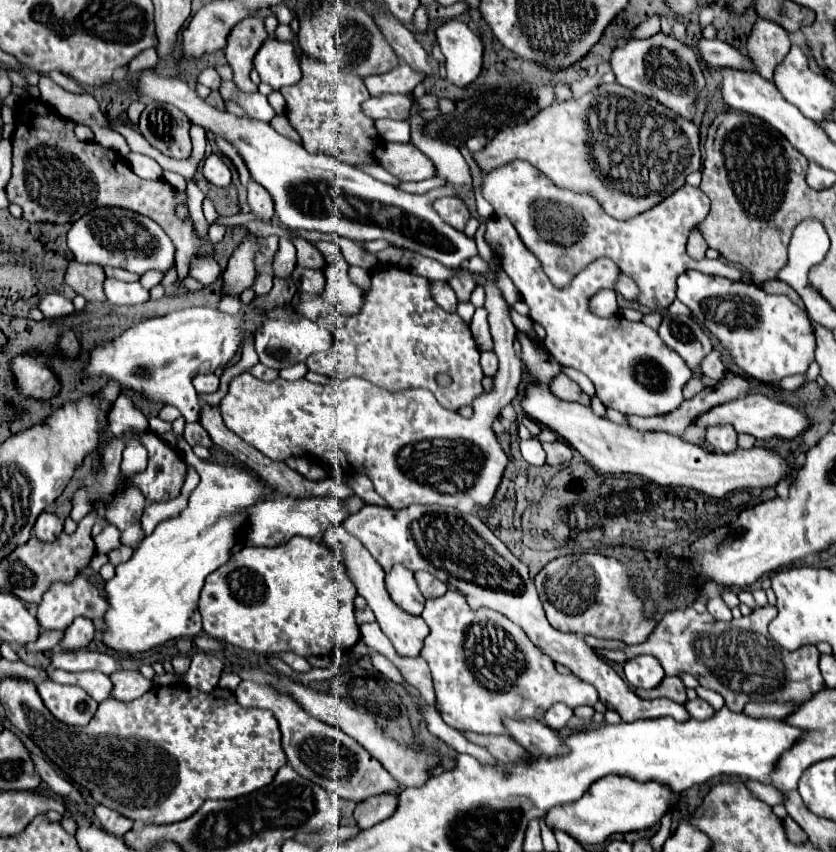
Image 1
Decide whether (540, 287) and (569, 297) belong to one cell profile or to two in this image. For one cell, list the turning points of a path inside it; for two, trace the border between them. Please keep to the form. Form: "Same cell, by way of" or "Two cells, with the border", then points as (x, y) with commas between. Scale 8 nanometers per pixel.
Same cell, by way of (552, 293)

